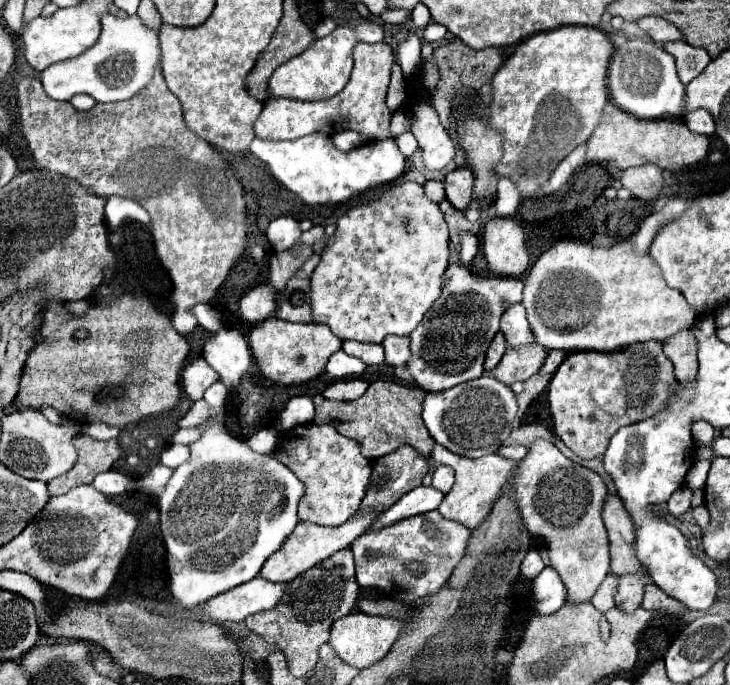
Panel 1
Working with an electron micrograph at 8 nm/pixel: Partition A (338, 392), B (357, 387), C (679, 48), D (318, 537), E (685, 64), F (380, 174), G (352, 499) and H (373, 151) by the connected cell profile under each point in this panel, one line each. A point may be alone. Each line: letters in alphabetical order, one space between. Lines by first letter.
A B
C E
D
F H
G

